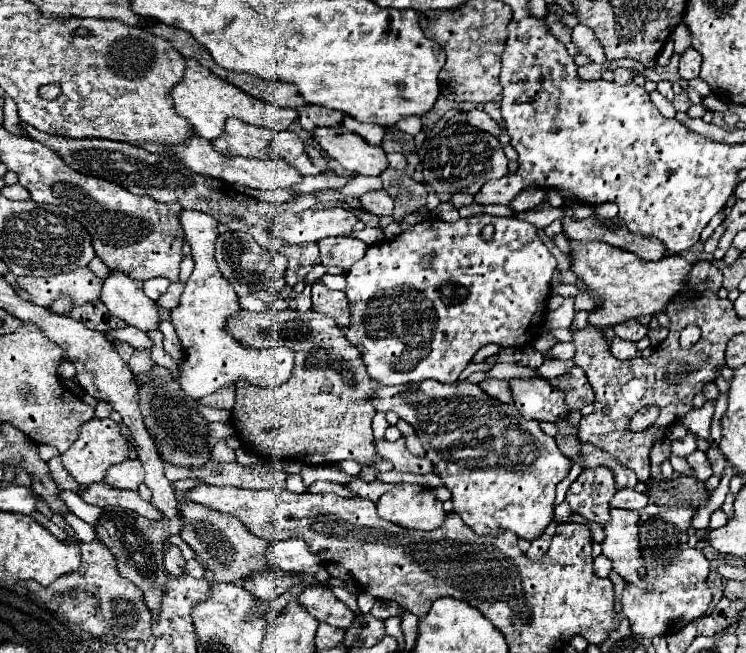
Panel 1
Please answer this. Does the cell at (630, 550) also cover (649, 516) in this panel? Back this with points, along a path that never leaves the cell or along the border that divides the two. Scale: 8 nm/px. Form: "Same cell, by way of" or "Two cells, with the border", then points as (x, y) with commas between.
Two cells, with the border (627, 584), (634, 584), (642, 589), (647, 589), (647, 581), (645, 580), (647, 569), (639, 538), (639, 512)

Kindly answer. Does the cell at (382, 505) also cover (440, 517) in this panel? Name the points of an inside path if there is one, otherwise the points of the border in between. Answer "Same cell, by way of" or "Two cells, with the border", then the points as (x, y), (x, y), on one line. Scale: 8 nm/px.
Same cell, by way of (411, 511)

